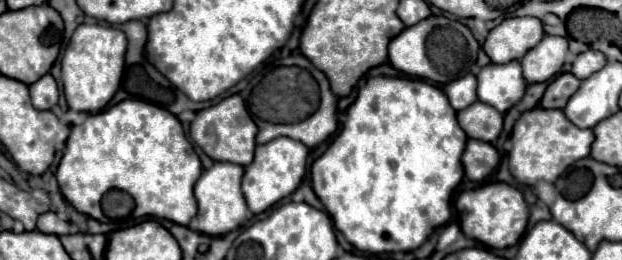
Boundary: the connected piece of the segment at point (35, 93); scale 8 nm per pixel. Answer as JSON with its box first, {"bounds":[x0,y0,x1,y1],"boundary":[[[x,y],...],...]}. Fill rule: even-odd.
{"bounds":[30,74,58,110],"boundary":[[[50,74],[42,76],[36,84],[30,86],[30,98],[38,110],[50,110],[52,106],[56,106],[58,104],[56,80]]]}

